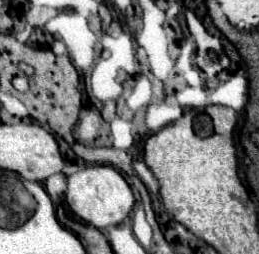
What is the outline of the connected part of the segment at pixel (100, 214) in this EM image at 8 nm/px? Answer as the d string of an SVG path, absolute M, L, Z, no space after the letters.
M85 165L81 171L71 173L67 177L65 201L67 201L69 209L81 221L85 221L97 229L105 229L109 225L123 223L135 205L135 197L133 197L129 183L111 165Z

